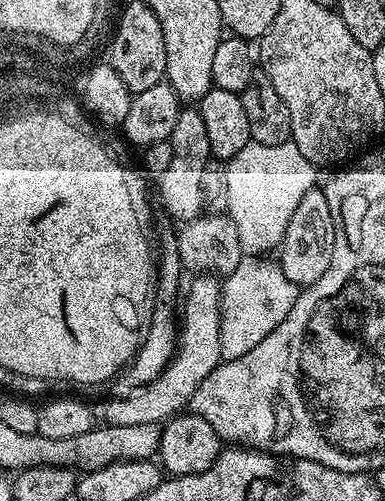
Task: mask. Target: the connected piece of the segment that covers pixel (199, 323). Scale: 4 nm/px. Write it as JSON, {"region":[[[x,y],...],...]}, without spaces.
{"region":[[[203,274],[194,277],[194,282],[190,284],[189,291],[184,291],[183,306],[185,311],[179,314],[179,341],[173,359],[166,366],[161,374],[159,384],[148,382],[139,388],[131,388],[124,391],[121,398],[113,398],[105,406],[104,421],[111,426],[126,426],[127,424],[164,424],[171,418],[177,417],[188,407],[189,401],[195,396],[195,388],[211,376],[211,372],[223,360],[221,357],[221,288],[222,283],[212,274]]]}

